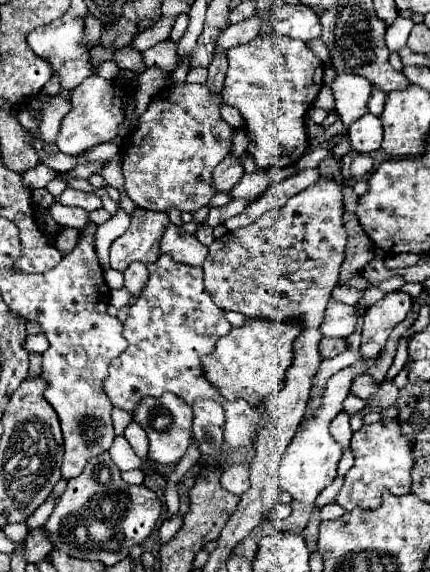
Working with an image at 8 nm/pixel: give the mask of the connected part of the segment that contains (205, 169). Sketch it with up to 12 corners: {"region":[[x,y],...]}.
{"region":[[208,84],[150,98],[120,144],[138,208],[196,212],[234,128]]}

